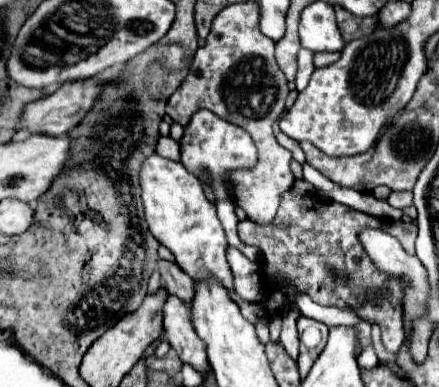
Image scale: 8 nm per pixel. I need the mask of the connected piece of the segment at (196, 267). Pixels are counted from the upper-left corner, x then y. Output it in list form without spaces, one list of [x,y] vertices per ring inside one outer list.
[[[151,153],[141,165],[139,181],[143,191],[141,199],[145,221],[155,239],[173,251],[175,261],[181,265],[183,271],[187,271],[191,279],[205,279],[209,275],[221,279],[221,283],[225,283],[225,287],[231,289],[231,295],[233,299],[237,299],[245,319],[257,323],[263,317],[259,315],[259,303],[245,303],[233,291],[233,279],[229,275],[229,263],[225,259],[227,237],[217,219],[215,205],[205,197],[199,179],[195,175],[189,175],[189,171],[185,171],[185,167],[179,161],[163,159],[161,155]]]

